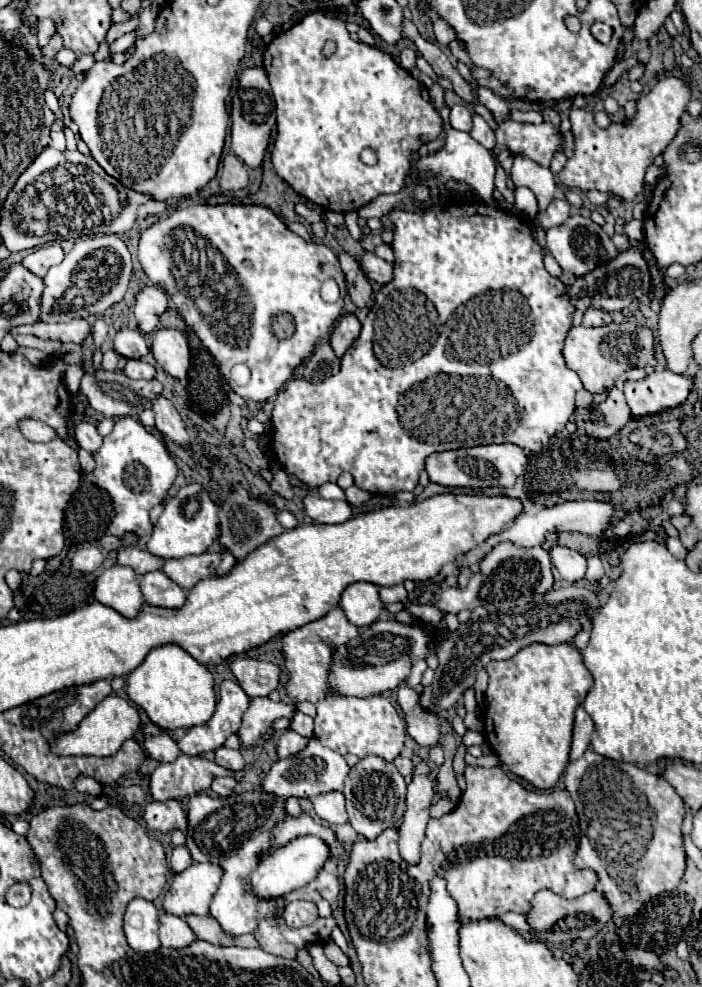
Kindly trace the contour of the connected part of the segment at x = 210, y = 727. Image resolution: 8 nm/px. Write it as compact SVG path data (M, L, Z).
M222 681L218 703L212 719L200 727L192 727L178 743L184 755L204 755L226 743L228 735L238 733L240 719L248 709L248 695L234 681Z

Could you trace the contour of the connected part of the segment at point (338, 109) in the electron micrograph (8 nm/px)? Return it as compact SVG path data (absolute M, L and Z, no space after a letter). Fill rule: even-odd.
M320 11L306 15L306 17L304 17L300 23L296 23L292 29L288 29L288 31L284 31L284 33L280 33L280 35L276 35L276 37L272 39L272 43L268 45L268 49L266 49L266 53L264 53L264 69L266 69L266 73L268 73L270 87L272 87L274 99L276 99L276 129L278 129L278 133L276 133L274 149L272 149L272 157L270 157L272 167L274 167L274 171L278 173L278 177L280 177L282 181L286 181L298 195L306 197L308 201L312 201L314 205L322 207L324 211L336 211L336 213L358 211L360 207L368 205L372 199L376 199L376 197L382 195L382 193L398 193L398 191L404 187L404 177L406 177L406 171L408 171L410 165L412 165L412 159L414 159L416 151L418 151L422 145L426 145L426 143L438 139L440 133L442 133L444 121L442 121L440 113L434 109L428 89L426 89L418 79L414 79L414 77L410 75L410 71L402 69L388 53L384 53L384 51L380 51L380 49L376 49L376 47L364 45L364 43L360 43L360 41L352 41L350 35L348 35L348 31L346 31L346 27L344 27L344 21L340 21L340 19L336 19L336 17L326 17L326 15L320 13ZM328 39L336 41L336 51L326 57L326 55L322 53L322 49L324 49L324 43L326 43ZM366 147L370 147L370 149L374 149L374 151L378 153L378 163L376 163L374 167L368 167L368 165L364 165L364 163L360 161L360 153L362 153L362 149L366 149Z

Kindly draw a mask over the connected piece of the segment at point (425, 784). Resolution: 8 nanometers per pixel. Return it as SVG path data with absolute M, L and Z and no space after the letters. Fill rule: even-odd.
M428 775L414 777L408 785L406 813L398 827L398 849L406 863L420 863L420 843L424 841L424 829L430 819L428 809L434 797L434 781Z

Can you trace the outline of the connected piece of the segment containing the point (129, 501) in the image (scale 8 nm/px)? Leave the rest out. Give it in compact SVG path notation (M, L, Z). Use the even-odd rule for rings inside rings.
M124 417L118 421L114 431L104 437L100 451L94 453L94 461L96 467L92 473L96 477L96 485L108 491L116 507L116 515L108 527L108 533L114 537L122 537L124 533L150 535L152 523L148 513L154 505L162 503L178 473L178 467L168 455L164 443L150 435L140 421Z

